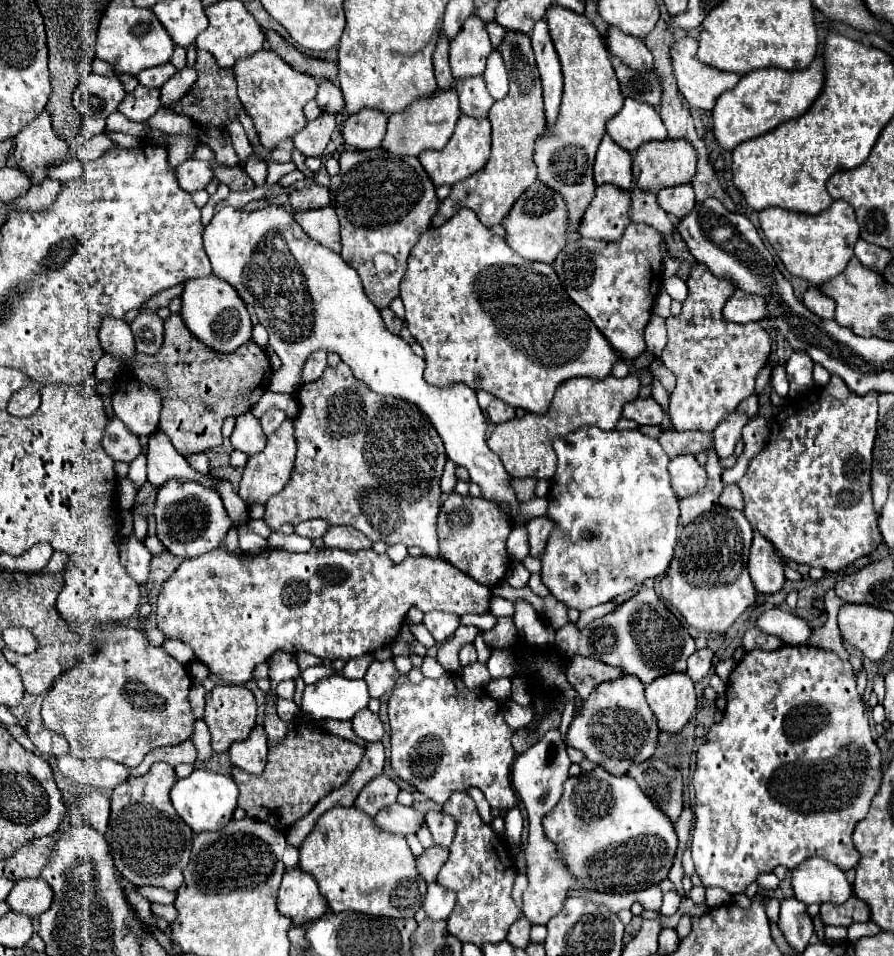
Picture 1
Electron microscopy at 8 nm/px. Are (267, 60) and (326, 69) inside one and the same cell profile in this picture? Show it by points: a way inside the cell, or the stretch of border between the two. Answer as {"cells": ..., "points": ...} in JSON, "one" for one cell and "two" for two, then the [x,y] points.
{"cells":"two","points":[[266,47],[277,53],[292,69],[319,80]]}

